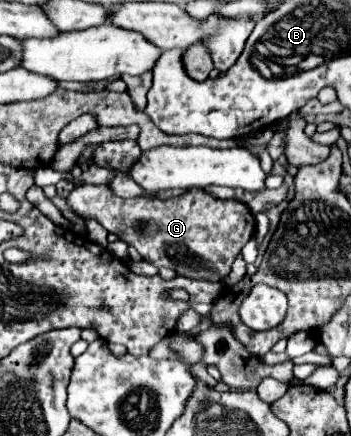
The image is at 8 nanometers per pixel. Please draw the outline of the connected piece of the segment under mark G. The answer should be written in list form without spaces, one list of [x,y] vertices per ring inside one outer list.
[[[109,184],[77,186],[67,202],[81,216],[99,220],[109,232],[117,234],[127,244],[135,246],[143,260],[155,266],[175,270],[179,276],[221,282],[235,256],[255,232],[253,212],[239,200],[217,200],[197,188],[179,198],[147,200],[147,198],[121,198]]]

